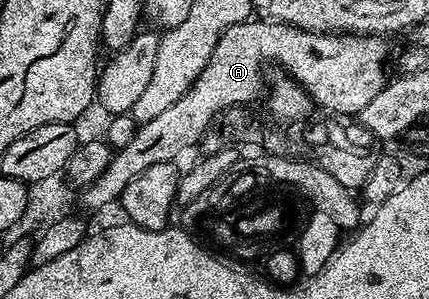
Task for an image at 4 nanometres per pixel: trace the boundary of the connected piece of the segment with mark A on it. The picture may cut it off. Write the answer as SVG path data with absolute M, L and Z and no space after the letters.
M252 17L246 19L243 23L234 23L229 25L229 29L225 29L225 33L221 33L221 37L217 41L217 45L213 49L213 53L209 57L209 65L205 65L205 69L201 69L201 73L197 77L197 81L193 81L193 85L190 89L185 92L177 101L173 101L173 105L169 105L169 109L165 109L161 112L158 117L153 117L153 121L148 123L140 123L136 126L133 137L129 141L129 145L118 148L112 154L111 160L109 161L109 169L105 169L105 173L101 173L101 177L97 177L97 181L93 181L93 185L82 188L81 195L83 195L83 203L91 211L99 211L102 207L107 207L111 202L122 200L123 194L125 193L125 185L129 185L129 181L133 181L133 177L138 177L140 173L145 173L145 169L149 169L149 165L161 165L162 163L170 163L178 160L178 155L182 151L187 151L190 147L198 148L202 144L203 136L208 134L211 122L222 116L224 113L238 108L240 105L247 105L243 103L251 103L259 94L262 96L265 91L265 83L263 87L263 63L280 63L284 67L286 74L290 76L294 82L298 83L304 91L307 92L308 97L311 98L312 104L316 108L324 107L327 111L336 111L336 116L339 117L355 117L358 116L361 109L365 109L365 105L369 105L369 101L373 101L373 97L377 97L377 93L381 93L381 89L386 83L389 82L389 74L383 66L387 63L387 43L388 40L381 35L356 35L354 33L328 33L326 31L306 31L300 27L294 27L288 23L272 23L269 19L260 19L258 17Z

